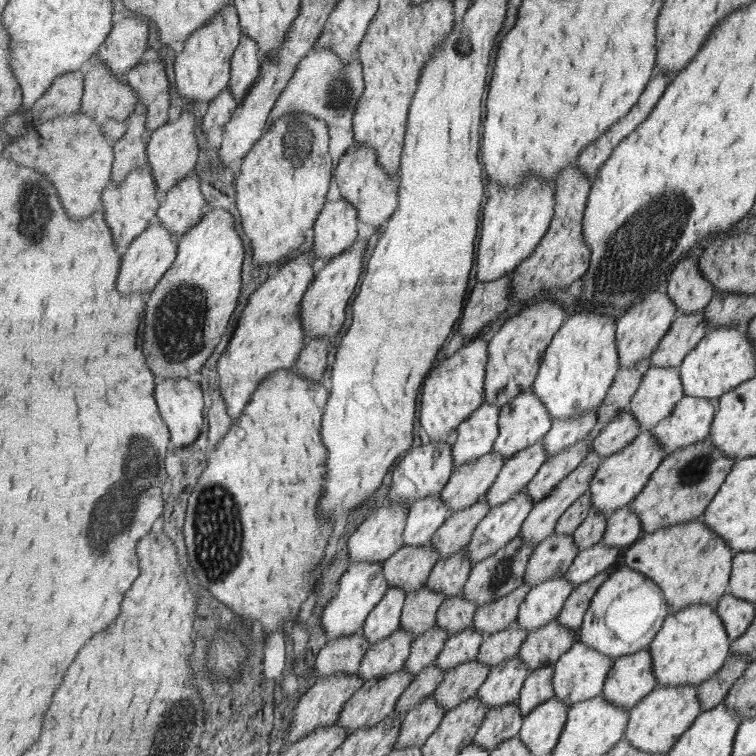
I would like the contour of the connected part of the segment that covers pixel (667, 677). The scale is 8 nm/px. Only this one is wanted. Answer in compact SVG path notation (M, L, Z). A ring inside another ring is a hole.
M692 605L677 612L671 612L663 629L649 647L659 686L696 688L702 685L722 669L722 665L730 654L729 645L726 629L712 606Z

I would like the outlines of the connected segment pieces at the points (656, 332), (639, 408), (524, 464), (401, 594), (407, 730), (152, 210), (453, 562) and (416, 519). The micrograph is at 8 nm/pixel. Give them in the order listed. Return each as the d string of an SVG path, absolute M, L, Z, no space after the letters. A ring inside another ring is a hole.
M657 289L646 294L639 304L632 306L617 322L620 366L623 368L636 366L639 361L650 358L664 336L671 330L676 316L675 303L669 298L668 293L659 292Z
M668 366L667 368L651 367L645 373L642 384L638 388L638 392L634 394L629 406L630 411L635 415L635 419L639 420L644 430L654 430L659 423L671 416L677 402L682 400L684 394L681 394L679 375L675 366Z
M540 440L537 444L518 452L513 458L507 459L502 472L485 496L492 508L509 502L524 490L548 458L544 441Z
M390 587L377 608L371 612L370 618L361 630L371 647L391 637L402 626L406 595L402 588Z
M434 694L428 696L404 716L395 750L399 751L409 747L422 748L429 737L435 734L446 713L446 708L438 703Z
M149 165L133 169L126 180L120 184L114 181L110 183L105 190L102 204L106 210L106 219L112 228L116 245L123 252L141 233L146 232L151 222L157 219L161 201L156 176Z
M465 548L449 558L441 558L431 571L428 587L447 597L462 595L473 566Z
M440 494L418 500L410 507L404 543L413 546L430 544L435 533L451 515L450 506L447 506L447 503L440 498Z

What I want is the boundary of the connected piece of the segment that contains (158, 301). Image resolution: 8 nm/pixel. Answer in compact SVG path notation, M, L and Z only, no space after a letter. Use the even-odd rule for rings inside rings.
M207 209L204 217L179 238L175 263L146 301L147 350L143 342L143 352L158 380L198 377L203 364L217 350L239 304L245 256L245 242L227 209Z

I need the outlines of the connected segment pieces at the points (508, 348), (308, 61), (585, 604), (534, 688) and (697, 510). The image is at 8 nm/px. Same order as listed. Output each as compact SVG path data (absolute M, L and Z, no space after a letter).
M553 297L533 301L506 321L489 341L490 360L486 366L486 402L500 409L526 390L533 390L543 357L554 336L569 317Z
M314 48L299 63L294 77L280 94L275 108L271 111L268 128L272 128L278 118L291 113L309 113L326 120L330 127L330 150L334 163L337 164L347 150L354 146L354 116L365 89L359 49L354 52L352 61L345 64L335 50Z
M610 568L598 574L593 580L582 584L570 594L567 599L566 606L563 607L562 614L558 620L563 627L567 629L575 629L579 631L583 625L585 614L591 607L591 601L601 585L615 572L615 568Z
M553 664L541 666L541 669L530 672L523 684L521 696L517 700L524 717L531 714L532 710L544 702L555 697L554 673L555 666Z
M708 437L667 455L662 465L651 475L643 492L629 504L630 509L641 518L644 533L700 519L727 473L733 468L733 462L734 458L723 455Z

